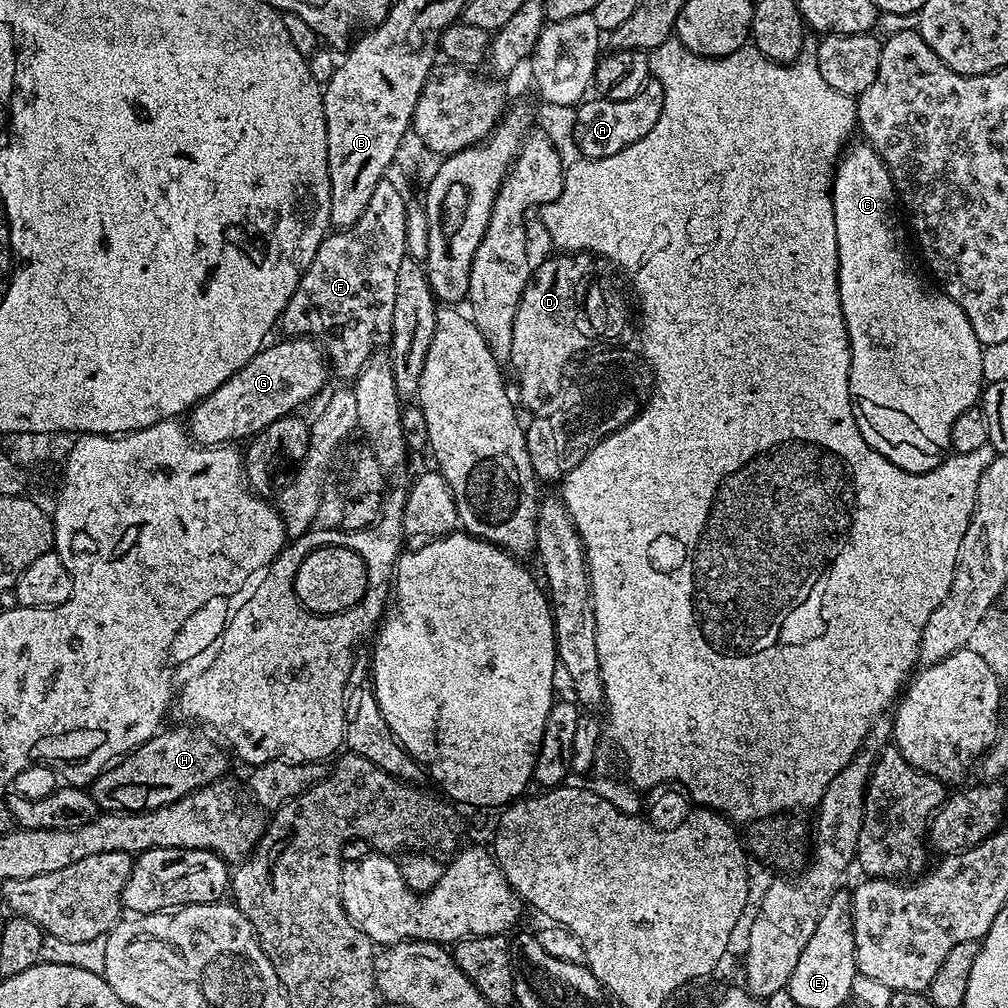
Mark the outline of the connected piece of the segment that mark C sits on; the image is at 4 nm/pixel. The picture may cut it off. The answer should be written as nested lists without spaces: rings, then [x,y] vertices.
[[[867,142],[859,143],[856,145],[853,143],[839,157],[832,178],[832,209],[834,210],[834,230],[838,242],[838,294],[840,295],[840,305],[848,331],[848,345],[852,351],[850,366],[848,367],[848,389],[852,395],[852,413],[858,422],[858,430],[862,434],[862,438],[866,438],[868,445],[874,450],[878,450],[878,454],[882,454],[887,460],[894,462],[894,466],[898,466],[907,472],[928,472],[929,469],[936,468],[940,464],[946,449],[949,447],[950,430],[954,424],[954,418],[965,412],[967,408],[973,407],[982,395],[982,381],[984,380],[982,346],[978,342],[966,314],[962,314],[959,306],[943,290],[939,287],[931,288],[916,273],[916,268],[912,265],[907,250],[899,244],[900,228],[896,225],[897,209],[894,207],[898,200],[898,193],[896,187],[892,184],[888,167]]]

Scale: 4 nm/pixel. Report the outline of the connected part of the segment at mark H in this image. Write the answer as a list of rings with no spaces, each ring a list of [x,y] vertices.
[[[196,726],[184,727],[188,728],[165,727],[145,744],[103,769],[90,784],[97,809],[105,813],[149,812],[178,802],[186,794],[221,779],[228,768],[229,753],[207,731]]]

